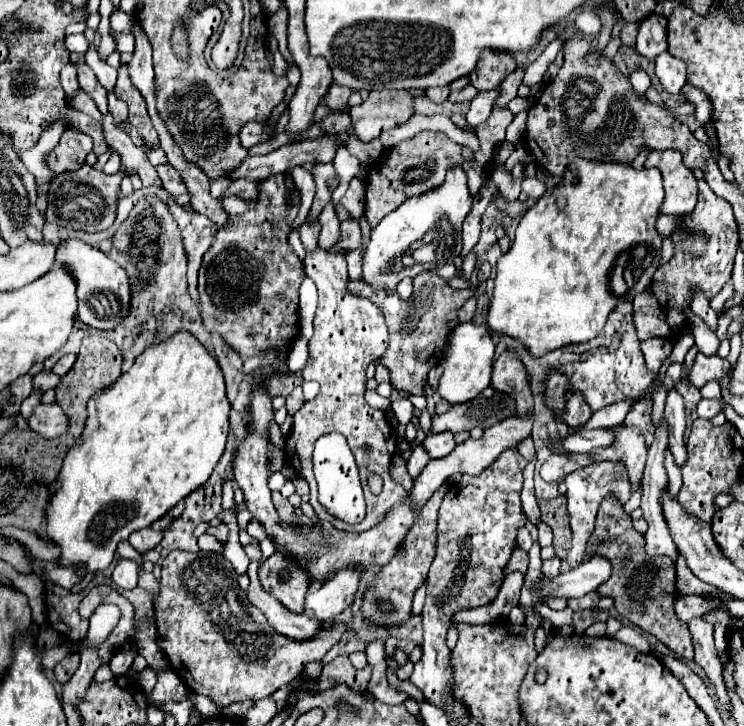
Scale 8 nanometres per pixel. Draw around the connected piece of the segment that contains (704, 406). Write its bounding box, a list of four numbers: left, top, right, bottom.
[698,400,722,418]

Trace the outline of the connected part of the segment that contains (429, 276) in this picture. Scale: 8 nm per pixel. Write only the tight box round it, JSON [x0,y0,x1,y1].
[350,270,472,394]

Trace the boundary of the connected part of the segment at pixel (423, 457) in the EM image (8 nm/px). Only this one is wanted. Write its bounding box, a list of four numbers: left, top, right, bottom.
[408,440,430,478]

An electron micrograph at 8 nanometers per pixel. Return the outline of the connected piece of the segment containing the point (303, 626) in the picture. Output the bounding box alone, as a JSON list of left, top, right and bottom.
[246,560,320,640]

